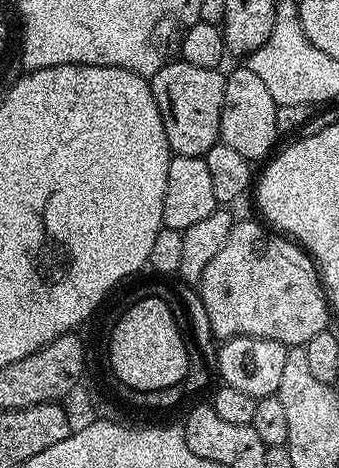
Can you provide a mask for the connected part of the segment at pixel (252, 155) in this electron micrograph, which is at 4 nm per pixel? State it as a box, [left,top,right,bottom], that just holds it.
[220,65,280,160]

